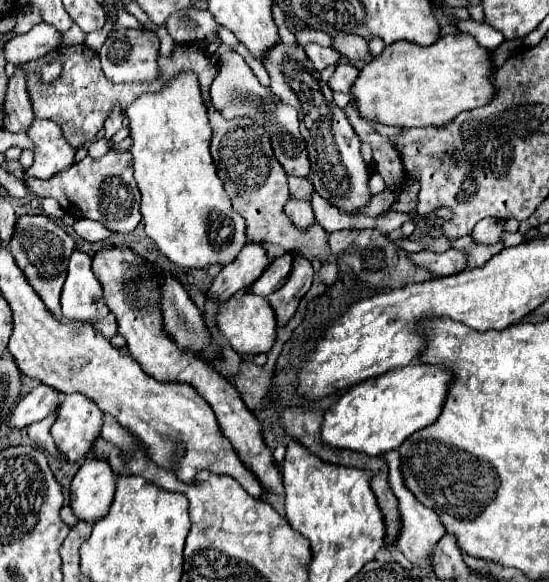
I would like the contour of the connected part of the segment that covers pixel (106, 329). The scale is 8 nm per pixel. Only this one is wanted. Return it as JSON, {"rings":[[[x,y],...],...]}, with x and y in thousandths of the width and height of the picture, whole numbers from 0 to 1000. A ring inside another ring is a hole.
{"rings":[[[199,538],[188,552],[173,552],[173,558],[177,558],[177,569],[199,586],[209,572],[213,572],[213,552],[209,552],[209,545]]]}

